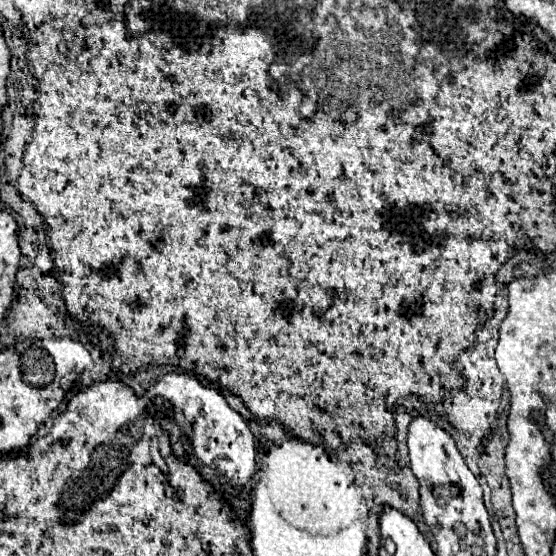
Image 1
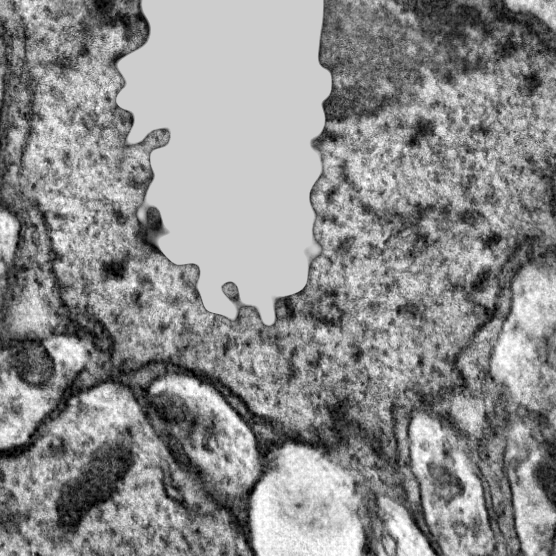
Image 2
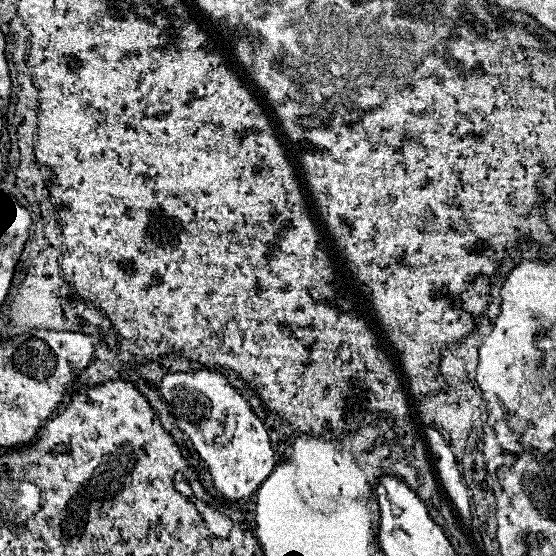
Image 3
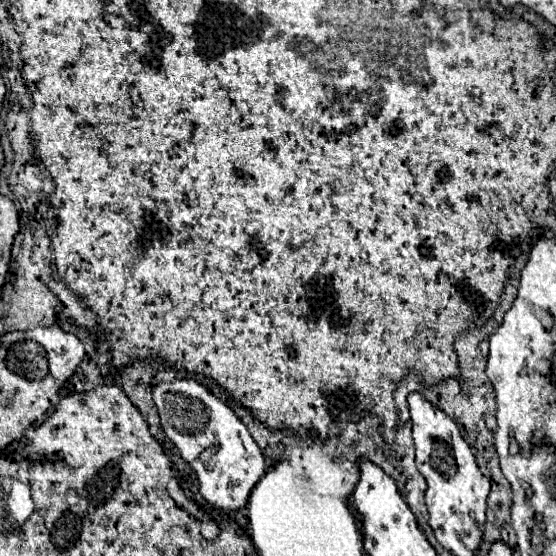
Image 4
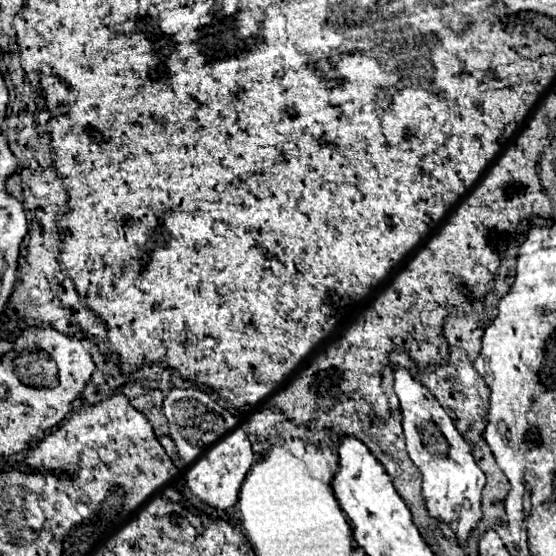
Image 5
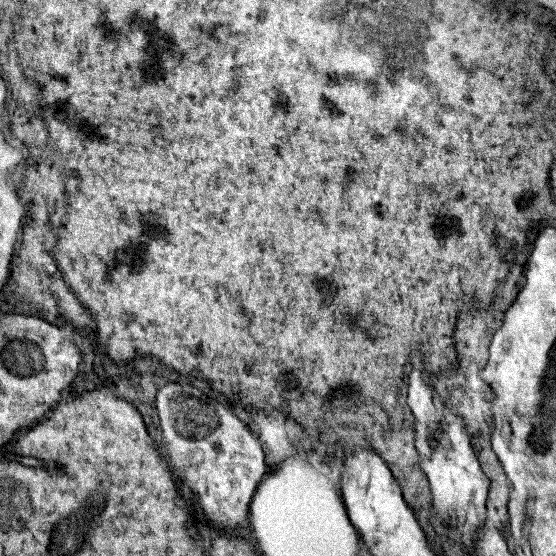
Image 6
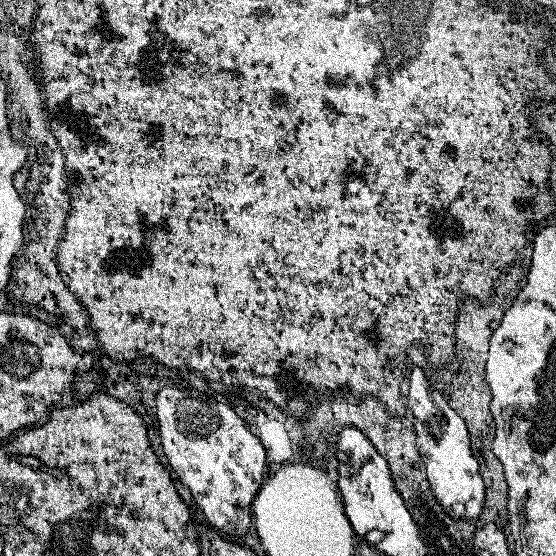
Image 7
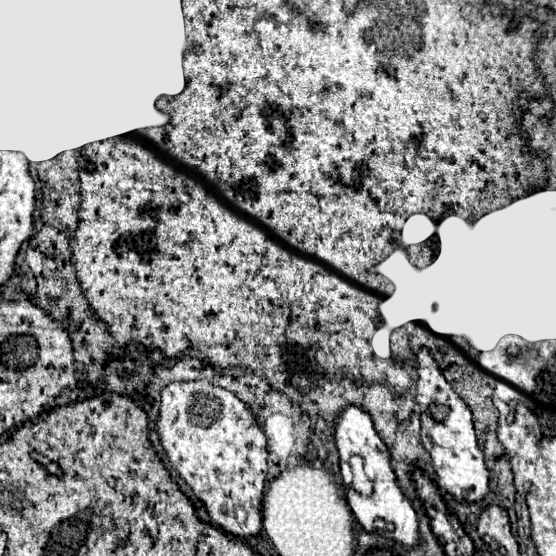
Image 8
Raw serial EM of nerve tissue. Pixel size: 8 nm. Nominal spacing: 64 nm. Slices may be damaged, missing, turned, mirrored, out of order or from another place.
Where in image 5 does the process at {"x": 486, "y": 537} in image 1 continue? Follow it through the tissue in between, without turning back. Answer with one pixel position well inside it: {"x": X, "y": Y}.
{"x": 452, "y": 479}

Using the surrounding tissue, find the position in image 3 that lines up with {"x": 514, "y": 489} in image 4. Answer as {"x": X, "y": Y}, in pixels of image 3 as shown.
{"x": 498, "y": 497}

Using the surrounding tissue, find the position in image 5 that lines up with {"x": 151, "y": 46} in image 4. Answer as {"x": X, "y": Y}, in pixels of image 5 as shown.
{"x": 155, "y": 50}

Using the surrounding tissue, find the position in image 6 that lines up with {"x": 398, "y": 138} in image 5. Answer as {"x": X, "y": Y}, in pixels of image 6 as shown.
{"x": 389, "y": 130}

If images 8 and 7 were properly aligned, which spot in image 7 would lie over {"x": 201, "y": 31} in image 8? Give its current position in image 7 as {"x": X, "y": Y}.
{"x": 208, "y": 18}

